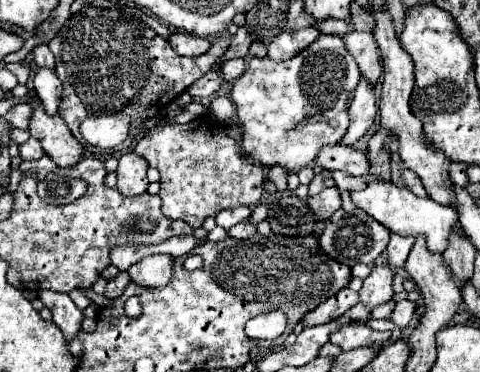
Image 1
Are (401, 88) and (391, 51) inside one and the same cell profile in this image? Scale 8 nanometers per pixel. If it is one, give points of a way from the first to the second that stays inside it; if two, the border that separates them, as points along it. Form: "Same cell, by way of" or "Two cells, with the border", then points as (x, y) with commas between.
Same cell, by way of (395, 70)

